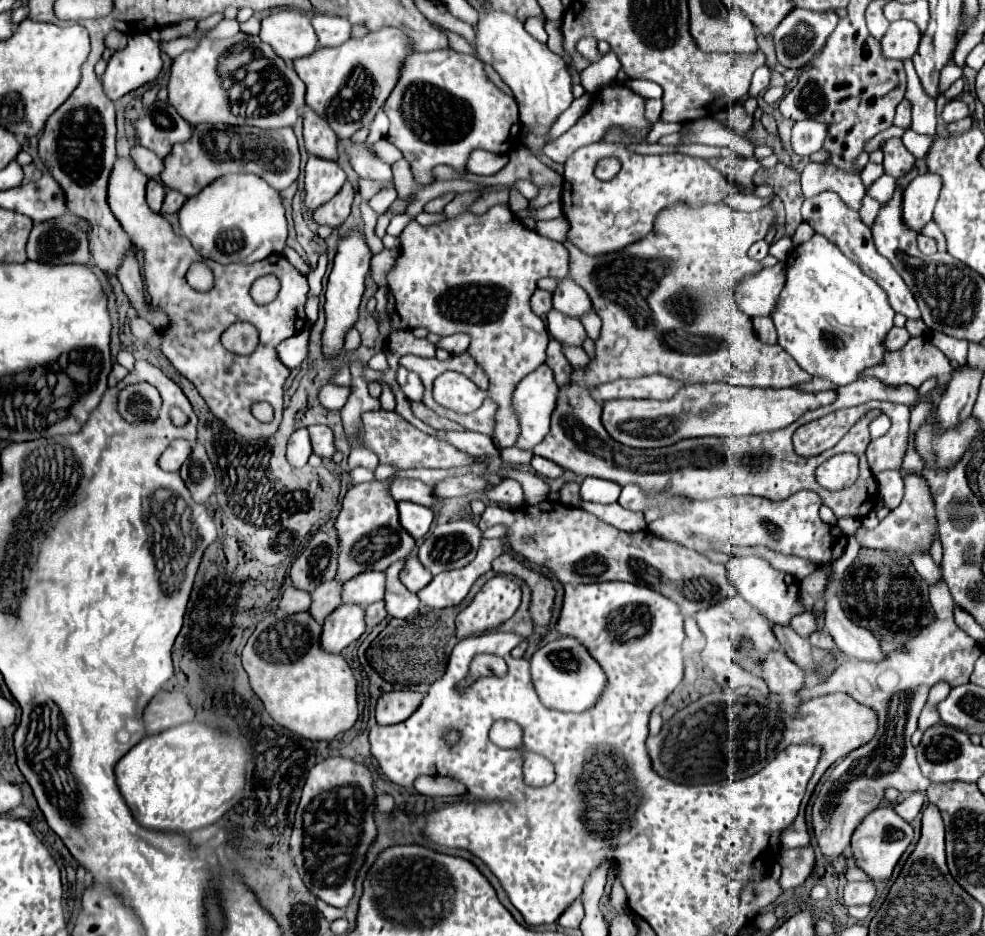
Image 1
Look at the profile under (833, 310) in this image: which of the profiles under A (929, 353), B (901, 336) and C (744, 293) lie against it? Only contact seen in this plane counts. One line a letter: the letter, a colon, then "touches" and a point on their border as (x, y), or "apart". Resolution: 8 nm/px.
A: touches (873, 365)
B: touches (885, 337)
C: touches (781, 290)

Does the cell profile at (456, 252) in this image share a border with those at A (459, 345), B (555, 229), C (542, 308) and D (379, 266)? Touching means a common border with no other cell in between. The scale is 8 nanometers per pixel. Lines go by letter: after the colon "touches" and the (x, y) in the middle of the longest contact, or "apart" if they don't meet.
A: touches (463, 334)
B: touches (547, 237)
C: touches (531, 307)
D: touches (392, 267)

